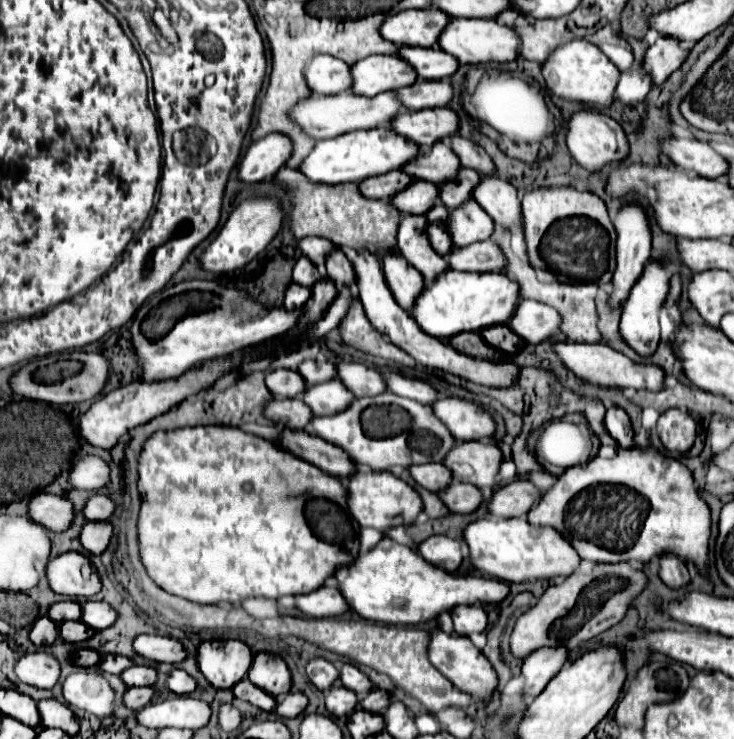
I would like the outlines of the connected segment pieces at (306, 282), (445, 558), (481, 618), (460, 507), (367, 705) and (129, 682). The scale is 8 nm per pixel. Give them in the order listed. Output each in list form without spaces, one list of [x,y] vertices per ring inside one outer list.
[[[299,259],[293,269],[293,281],[303,287],[311,287],[315,279],[319,279],[319,271],[315,269],[315,265],[311,265],[309,259]]]
[[[433,535],[417,545],[417,553],[435,567],[453,573],[461,565],[461,545],[445,535]]]
[[[461,605],[451,611],[453,615],[453,625],[459,635],[471,635],[471,633],[481,633],[487,627],[487,615],[481,607],[477,605]]]
[[[451,481],[437,495],[449,507],[449,511],[453,511],[453,513],[471,513],[481,503],[479,489],[475,485],[461,483],[461,481]]]
[[[373,689],[373,691],[369,691],[367,697],[363,697],[363,699],[359,701],[359,705],[361,705],[365,711],[379,713],[381,709],[387,707],[389,701],[391,701],[391,695],[389,695],[387,691],[383,691],[383,689]]]
[[[131,665],[127,671],[123,671],[121,675],[121,681],[127,685],[127,687],[141,687],[141,685],[153,685],[155,683],[155,669],[151,667],[141,667],[141,665]]]

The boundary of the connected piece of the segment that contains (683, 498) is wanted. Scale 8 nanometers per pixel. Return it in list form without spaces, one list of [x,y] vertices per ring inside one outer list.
[[[635,447],[611,459],[593,457],[585,465],[569,467],[541,493],[525,519],[535,527],[553,527],[563,533],[581,559],[595,563],[629,559],[649,563],[663,551],[675,551],[699,571],[707,565],[709,507],[701,501],[691,471],[655,449]]]

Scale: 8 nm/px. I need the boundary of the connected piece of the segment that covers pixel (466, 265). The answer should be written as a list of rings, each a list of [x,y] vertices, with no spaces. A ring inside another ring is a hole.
[[[491,239],[453,247],[445,259],[455,271],[501,271],[505,267],[505,259]]]

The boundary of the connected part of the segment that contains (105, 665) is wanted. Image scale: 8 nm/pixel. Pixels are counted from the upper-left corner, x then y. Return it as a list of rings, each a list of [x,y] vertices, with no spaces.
[[[105,655],[105,657],[101,657],[101,661],[95,667],[101,673],[115,673],[115,675],[119,675],[119,671],[127,669],[129,665],[131,665],[131,661],[127,657],[123,657],[123,655]]]

